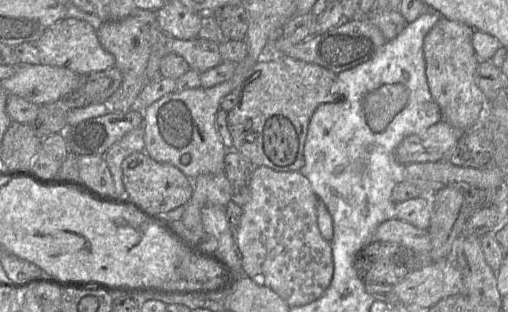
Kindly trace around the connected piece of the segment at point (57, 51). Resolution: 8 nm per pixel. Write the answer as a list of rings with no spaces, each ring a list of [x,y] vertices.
[[[65,18],[49,27],[35,42],[40,54],[40,64],[65,67],[79,75],[104,71],[115,65],[115,57],[100,44],[96,30],[87,22]]]

